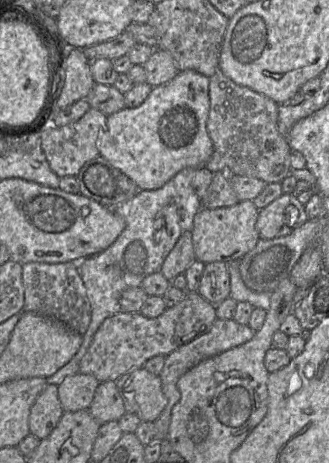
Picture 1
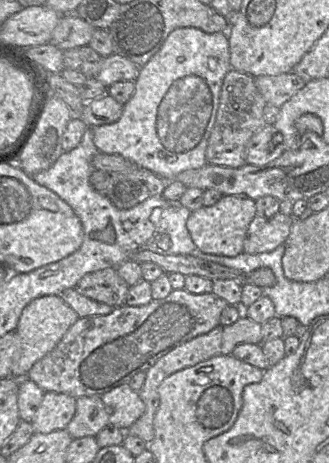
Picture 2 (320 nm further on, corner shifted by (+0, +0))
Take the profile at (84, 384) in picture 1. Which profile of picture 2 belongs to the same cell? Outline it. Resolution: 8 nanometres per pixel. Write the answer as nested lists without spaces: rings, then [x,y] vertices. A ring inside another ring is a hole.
[[[45,392],[31,424],[35,433],[47,434],[66,429],[75,411],[75,397],[64,393]]]

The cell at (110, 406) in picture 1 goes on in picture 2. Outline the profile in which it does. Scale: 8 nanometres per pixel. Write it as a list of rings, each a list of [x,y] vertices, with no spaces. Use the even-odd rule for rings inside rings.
[[[101,395],[76,398],[76,411],[66,427],[72,438],[96,436],[109,423],[109,408],[101,400]]]

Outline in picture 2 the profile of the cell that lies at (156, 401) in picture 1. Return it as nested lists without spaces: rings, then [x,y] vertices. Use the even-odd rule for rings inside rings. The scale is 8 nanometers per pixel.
[[[128,383],[102,394],[101,400],[109,408],[109,423],[123,430],[128,429],[145,411],[139,393]]]

